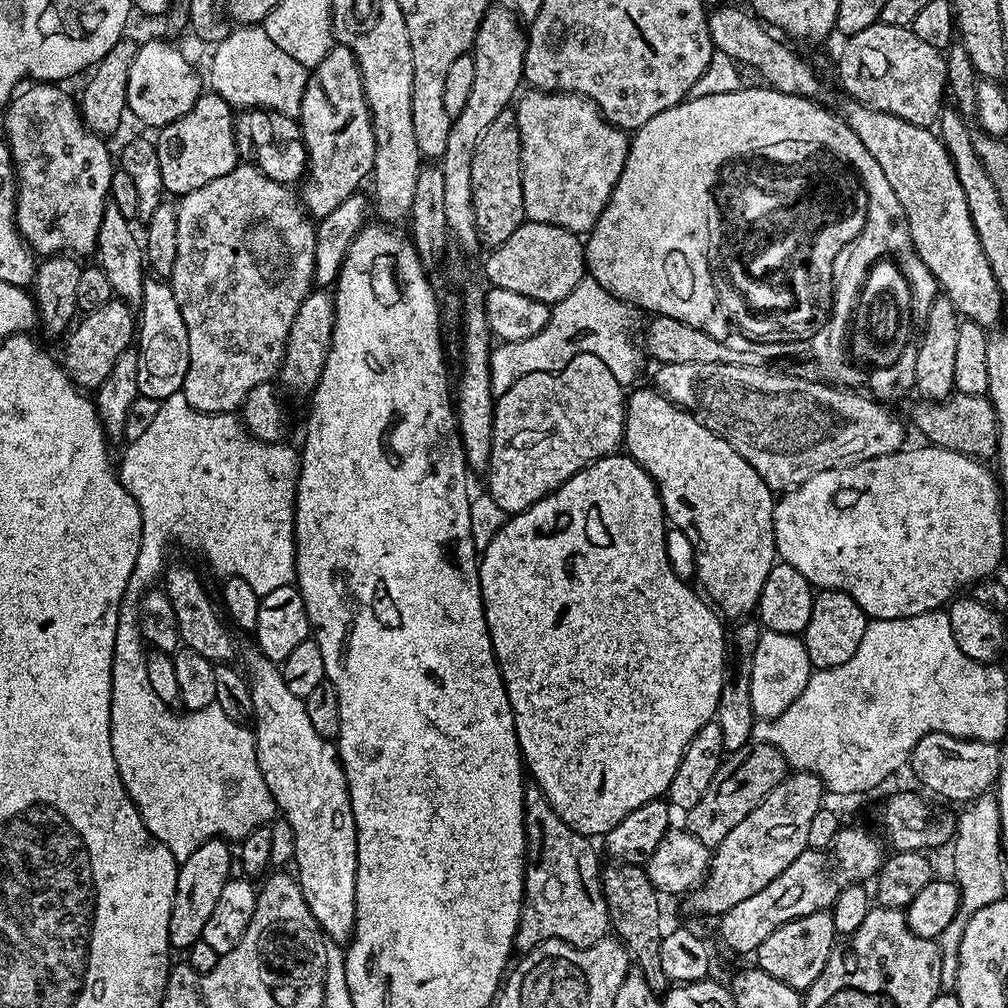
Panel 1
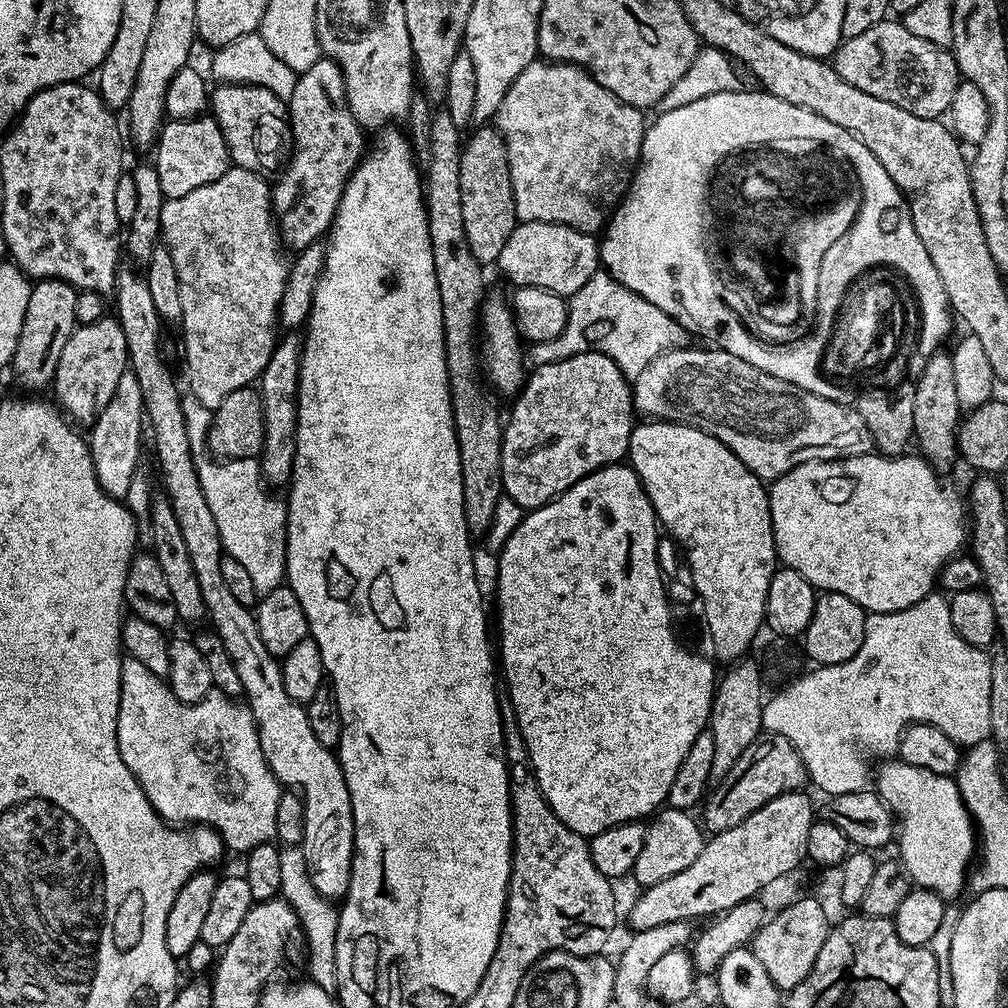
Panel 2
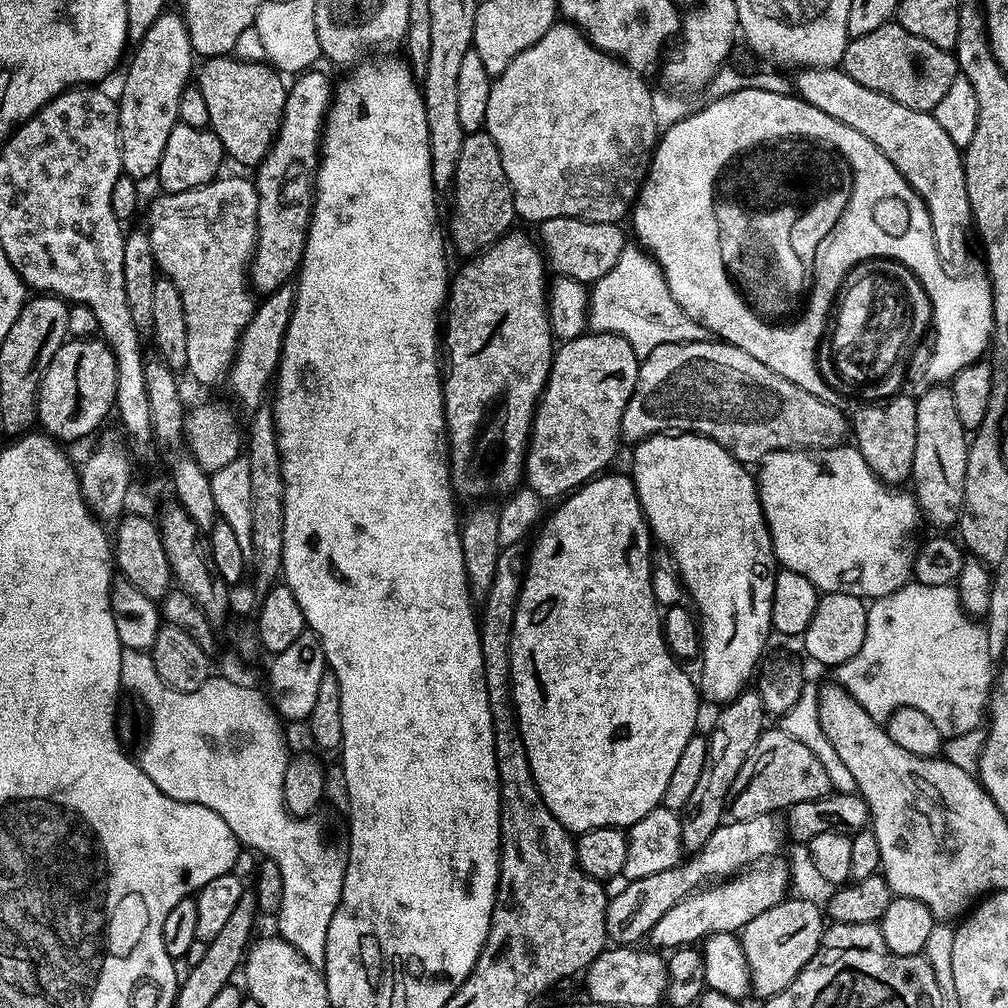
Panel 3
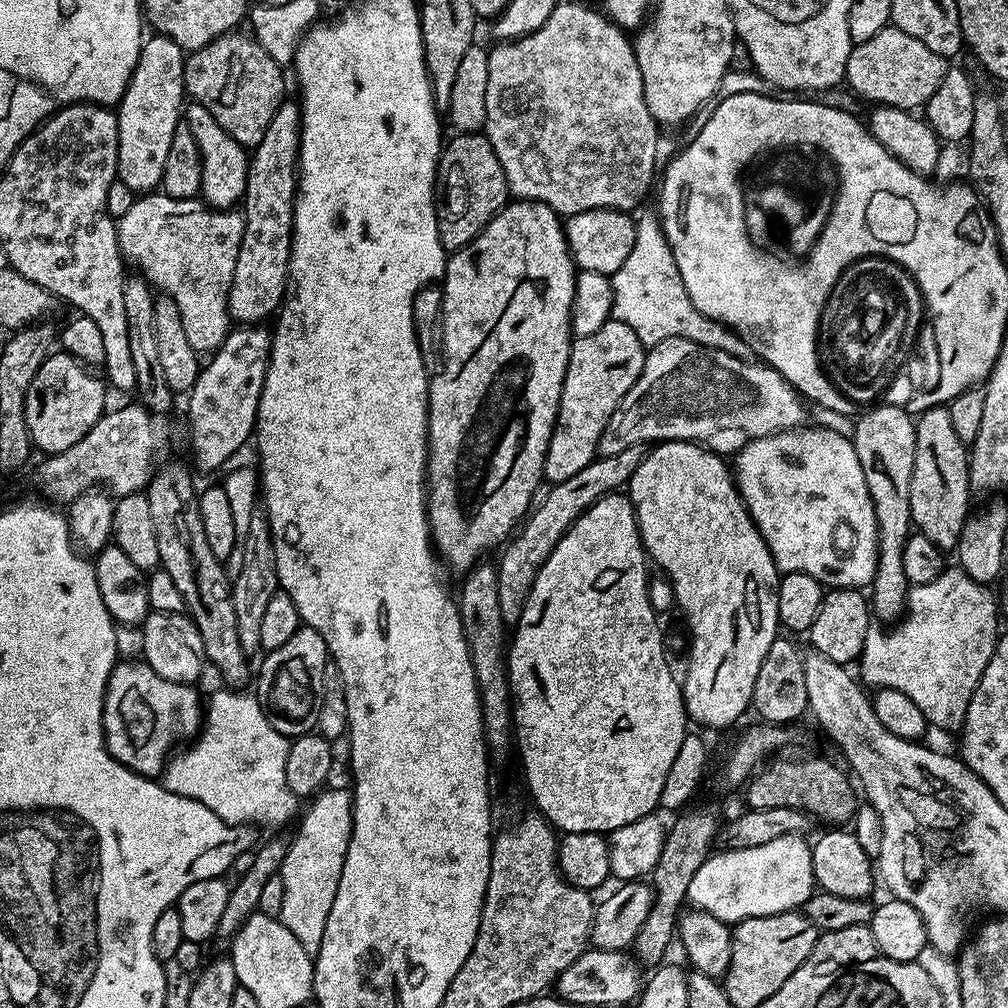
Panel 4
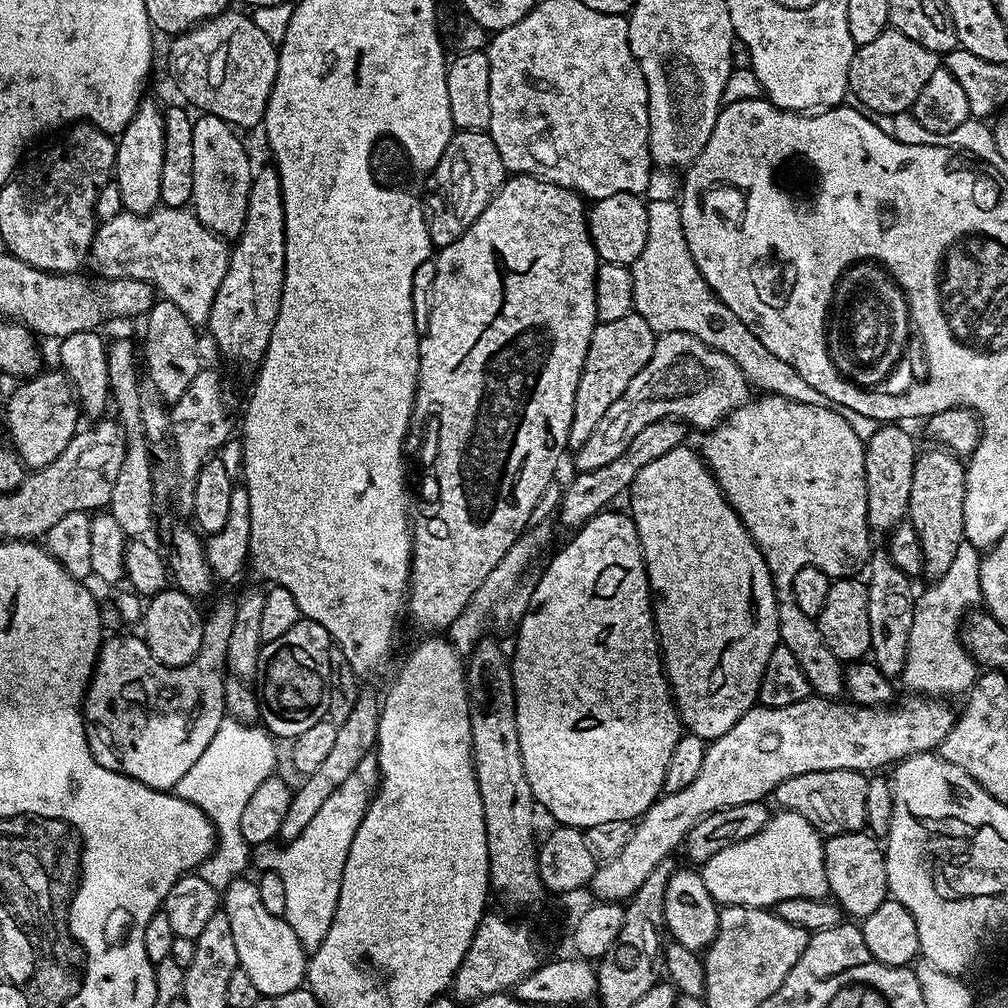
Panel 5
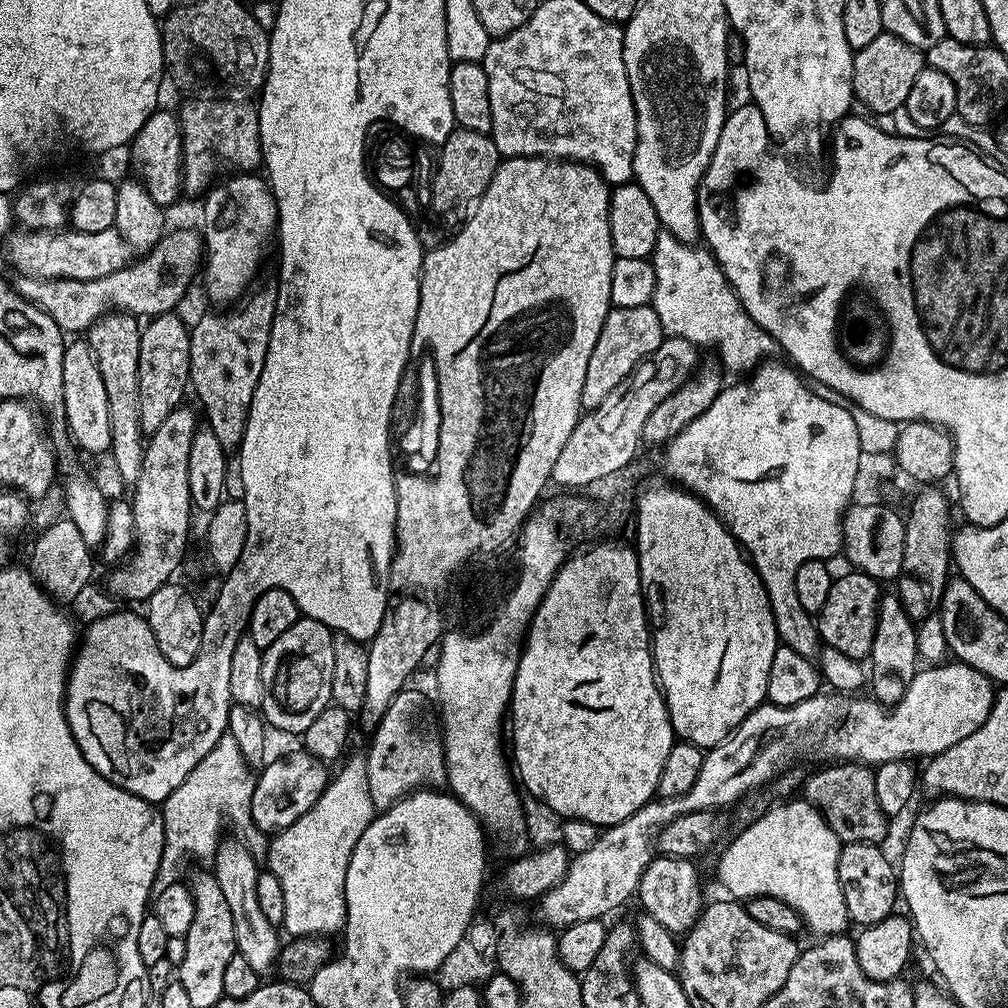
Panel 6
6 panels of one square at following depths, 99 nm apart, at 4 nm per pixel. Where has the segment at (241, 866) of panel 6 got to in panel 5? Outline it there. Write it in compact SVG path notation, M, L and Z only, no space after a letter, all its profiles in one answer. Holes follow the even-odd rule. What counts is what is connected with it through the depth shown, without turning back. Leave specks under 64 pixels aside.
M233 878L222 892L222 910L230 918L230 930L234 934L234 950L238 950L238 966L258 986L261 996L288 994L301 987L306 980L306 953L298 942L294 930L283 916L270 914L262 906L258 886L251 879Z

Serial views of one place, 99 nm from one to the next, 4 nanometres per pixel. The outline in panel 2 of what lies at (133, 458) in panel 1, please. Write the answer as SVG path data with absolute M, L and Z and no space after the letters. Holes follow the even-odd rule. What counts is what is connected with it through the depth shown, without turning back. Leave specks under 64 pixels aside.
M259 459L230 460L212 464L206 472L206 491L210 514L214 514L214 522L220 531L220 547L227 555L234 557L242 566L246 566L246 574L254 578L257 593L263 594L281 587L286 580L286 533L288 530L288 510L283 499L268 500L264 493L265 481L260 475ZM125 659L120 666L120 705L116 737L122 762L134 774L138 786L163 820L184 826L215 828L229 853L247 854L254 846L267 844L276 834L276 811L282 785L264 761L258 730L247 703L213 691L196 704L178 699L161 677L150 674L142 662Z

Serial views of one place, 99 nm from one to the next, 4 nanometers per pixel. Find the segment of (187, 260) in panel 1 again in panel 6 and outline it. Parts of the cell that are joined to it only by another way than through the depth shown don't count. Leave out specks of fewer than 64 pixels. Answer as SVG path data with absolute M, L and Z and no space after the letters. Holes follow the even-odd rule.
M115 227L98 230L98 234L86 234L75 230L16 230L7 237L6 243L8 260L17 268L15 271L22 276L33 276L43 280L97 280L122 270L130 260L128 243L120 237Z

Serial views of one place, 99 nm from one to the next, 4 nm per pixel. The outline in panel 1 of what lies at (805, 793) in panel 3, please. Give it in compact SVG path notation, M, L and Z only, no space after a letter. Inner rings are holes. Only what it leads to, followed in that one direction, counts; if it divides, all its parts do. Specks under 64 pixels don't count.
M749 742L736 752L727 753L724 761L720 764L718 774L714 774L714 779L702 794L702 799L686 814L686 830L698 838L709 850L714 850L778 786L788 775L790 769L786 758L772 744L762 744L759 742Z

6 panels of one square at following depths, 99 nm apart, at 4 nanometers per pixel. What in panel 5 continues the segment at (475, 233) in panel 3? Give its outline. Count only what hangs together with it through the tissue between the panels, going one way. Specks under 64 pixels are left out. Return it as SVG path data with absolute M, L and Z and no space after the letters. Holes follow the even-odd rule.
M457 131L450 138L438 166L434 170L436 180L436 205L427 213L428 233L432 239L433 249L439 250L450 246L486 210L492 201L492 195L504 184L506 169L502 162L502 154L498 154L498 146L494 146L492 137L487 131Z

